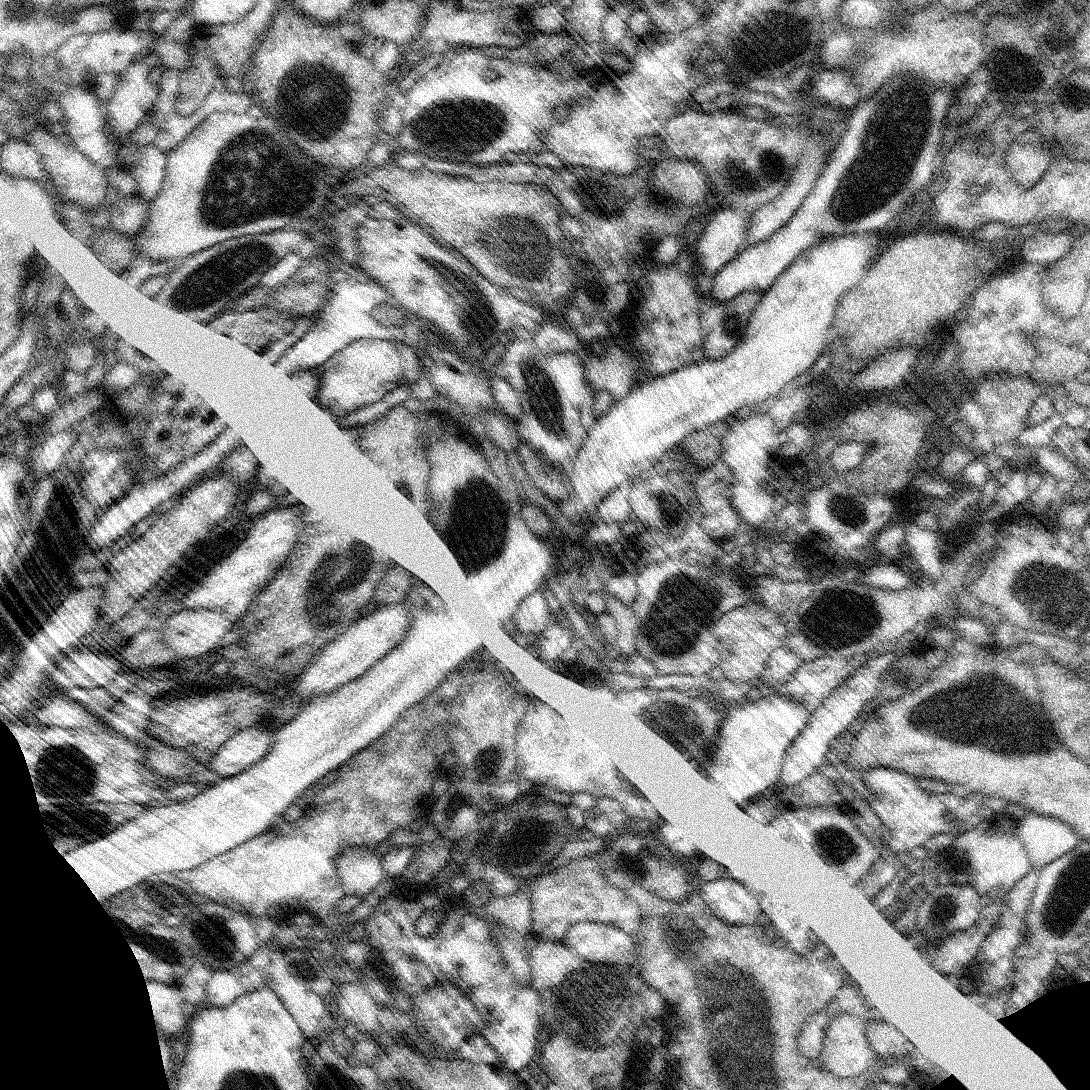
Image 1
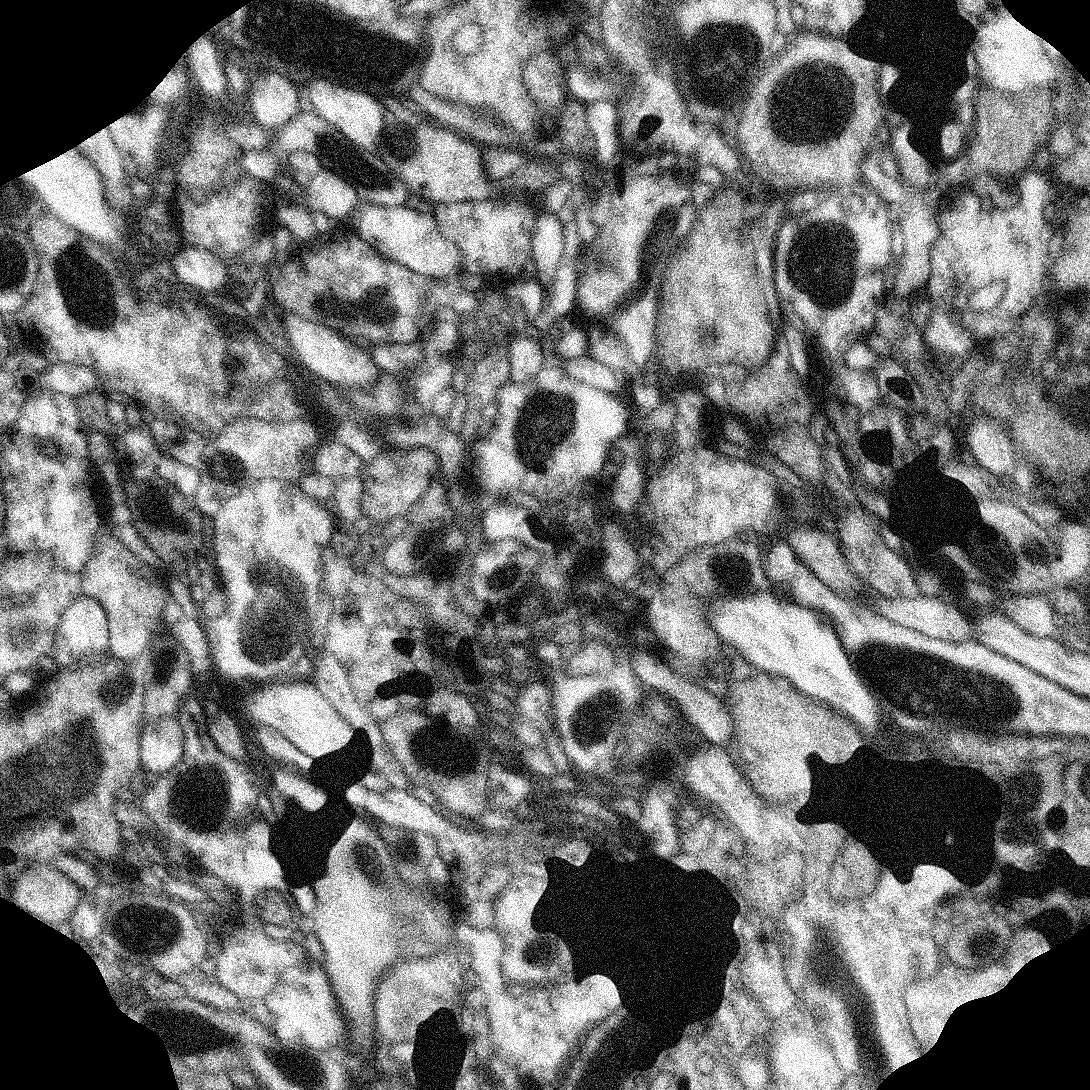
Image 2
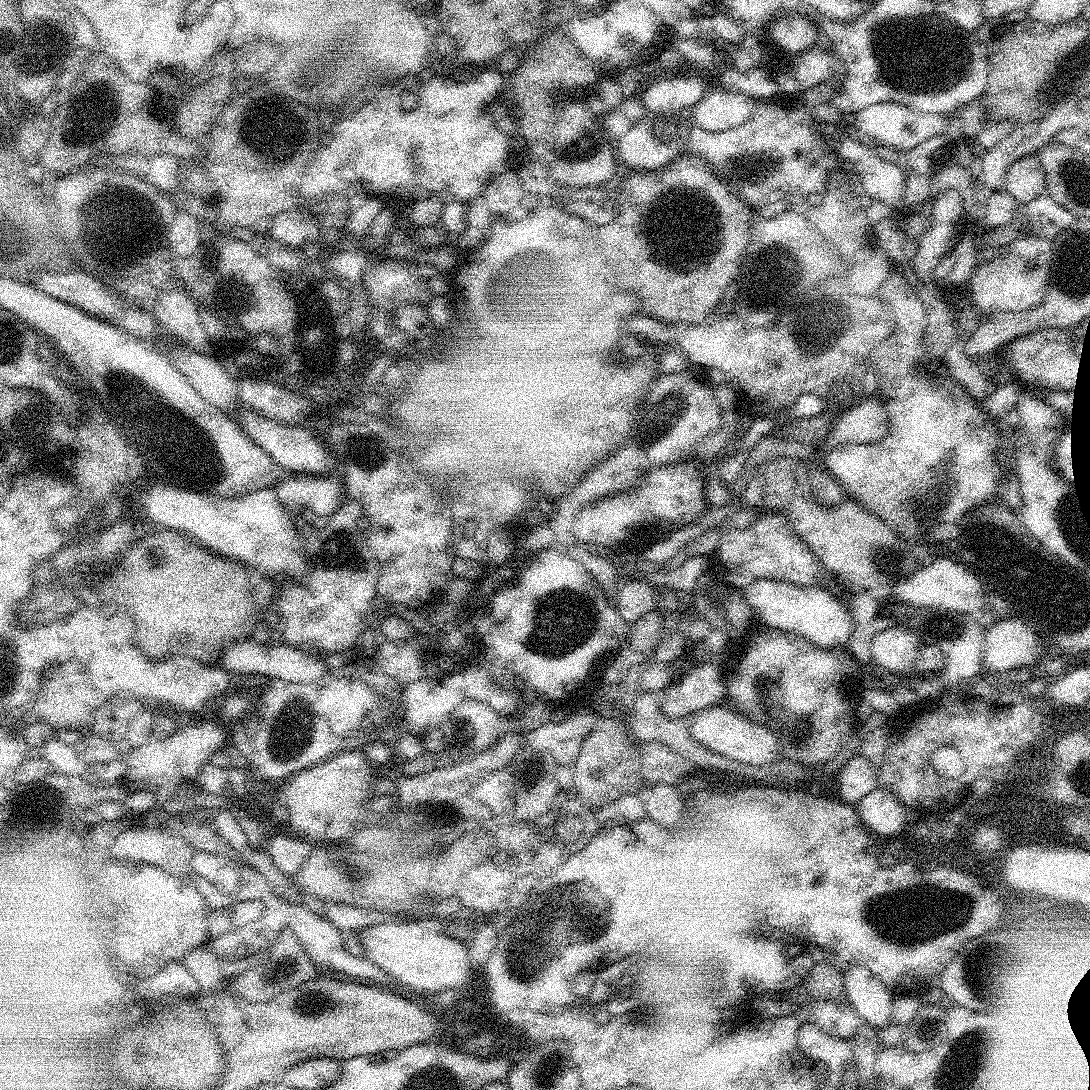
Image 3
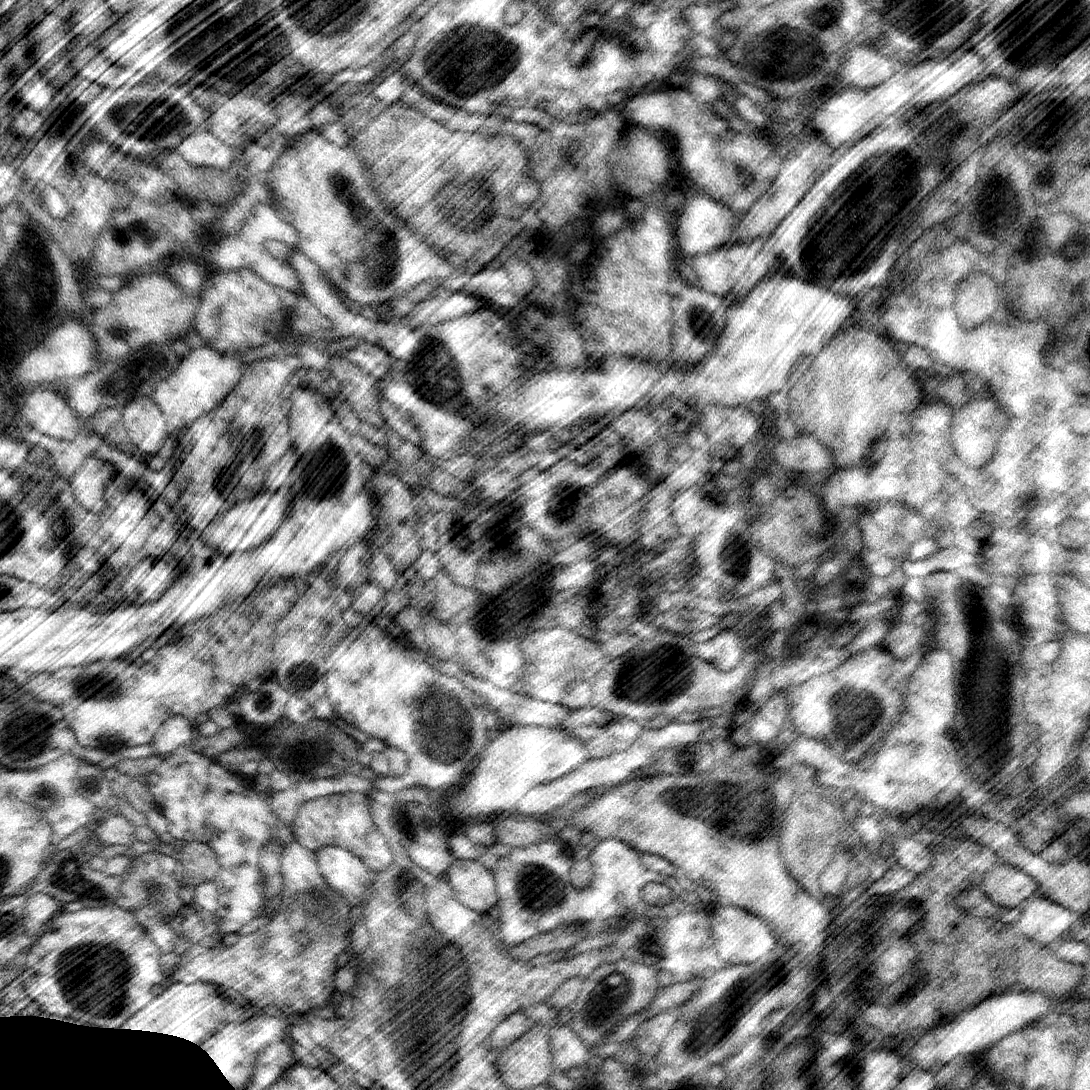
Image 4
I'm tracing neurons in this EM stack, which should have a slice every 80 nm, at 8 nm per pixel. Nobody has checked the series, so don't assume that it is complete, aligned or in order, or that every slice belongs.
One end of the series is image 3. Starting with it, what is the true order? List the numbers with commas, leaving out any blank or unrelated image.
3, 2, 4, 1

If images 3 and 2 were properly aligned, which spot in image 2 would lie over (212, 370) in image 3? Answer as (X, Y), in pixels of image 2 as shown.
(954, 611)

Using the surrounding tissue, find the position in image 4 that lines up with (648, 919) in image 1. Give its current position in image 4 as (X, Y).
(394, 869)

